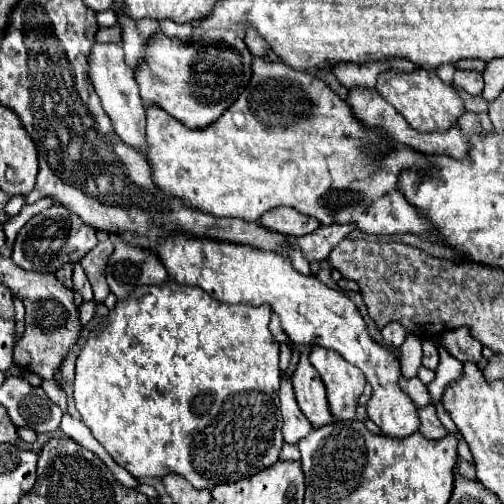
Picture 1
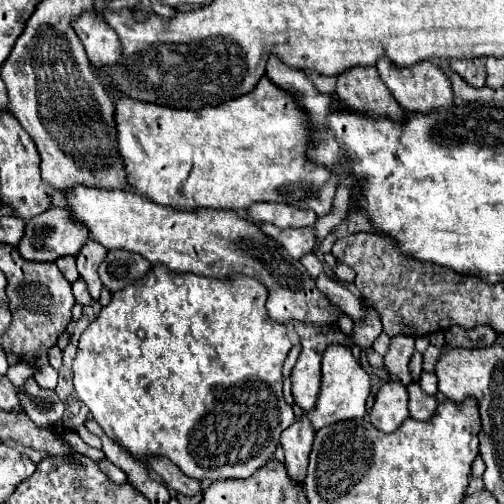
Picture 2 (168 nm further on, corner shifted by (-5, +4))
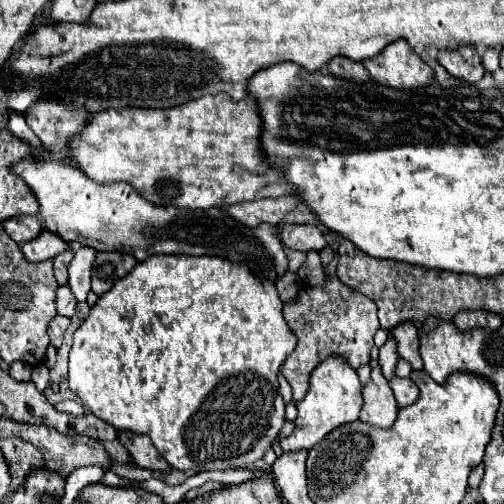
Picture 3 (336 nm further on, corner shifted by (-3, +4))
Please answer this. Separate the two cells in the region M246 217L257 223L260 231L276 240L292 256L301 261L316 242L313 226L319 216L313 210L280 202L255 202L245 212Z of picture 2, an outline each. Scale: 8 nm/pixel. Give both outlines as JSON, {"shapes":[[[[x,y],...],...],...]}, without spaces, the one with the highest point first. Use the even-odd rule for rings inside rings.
{"shapes":[[[[255,202],[245,212],[253,223],[265,222],[280,229],[313,227],[319,216],[313,210],[280,202]]],[[[258,222],[257,226],[265,236],[269,236],[276,240],[276,243],[281,244],[293,260],[301,261],[304,255],[313,253],[312,248],[314,248],[317,238],[314,236],[312,227],[280,229],[265,222]]]]}

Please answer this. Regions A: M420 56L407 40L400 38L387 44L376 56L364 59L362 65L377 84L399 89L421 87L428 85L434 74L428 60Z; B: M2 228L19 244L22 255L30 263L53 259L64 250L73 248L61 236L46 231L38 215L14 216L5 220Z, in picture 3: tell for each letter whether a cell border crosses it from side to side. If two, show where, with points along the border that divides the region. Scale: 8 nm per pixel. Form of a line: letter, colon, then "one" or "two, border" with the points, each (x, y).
A: one
B: two, border (43, 227), (35, 238), (22, 242), (19, 245)

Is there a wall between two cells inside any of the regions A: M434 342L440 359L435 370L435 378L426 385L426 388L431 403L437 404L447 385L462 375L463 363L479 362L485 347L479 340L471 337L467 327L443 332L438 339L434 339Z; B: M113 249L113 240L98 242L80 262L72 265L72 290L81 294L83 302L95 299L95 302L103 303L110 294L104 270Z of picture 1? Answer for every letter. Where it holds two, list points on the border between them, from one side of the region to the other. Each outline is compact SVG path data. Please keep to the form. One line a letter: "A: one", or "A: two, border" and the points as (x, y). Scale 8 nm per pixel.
A: two, border (438, 339), (440, 345), (462, 363)
B: two, border (78, 262), (90, 284), (94, 298)

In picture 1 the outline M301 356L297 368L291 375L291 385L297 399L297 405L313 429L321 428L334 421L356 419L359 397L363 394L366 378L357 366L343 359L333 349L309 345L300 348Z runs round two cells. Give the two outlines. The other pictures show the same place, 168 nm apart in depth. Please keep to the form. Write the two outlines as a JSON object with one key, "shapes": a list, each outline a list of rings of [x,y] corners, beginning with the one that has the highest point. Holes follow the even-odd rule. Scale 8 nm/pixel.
{"shapes":[[[[312,345],[300,348],[300,352],[297,368],[290,376],[291,385],[293,385],[299,409],[311,422],[313,429],[317,429],[332,424],[335,418],[332,418],[329,410],[323,381],[309,360]]],[[[316,345],[309,360],[323,381],[332,418],[356,419],[358,400],[367,384],[363,371],[343,359],[339,352]]]]}

